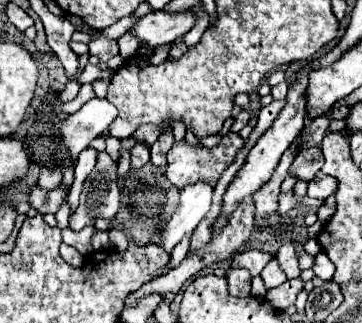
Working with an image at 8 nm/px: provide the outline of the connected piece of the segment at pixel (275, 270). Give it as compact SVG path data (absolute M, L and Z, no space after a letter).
M271 259L271 261L265 265L265 269L261 271L261 277L263 277L263 283L265 283L265 287L267 287L267 289L277 287L277 285L281 285L281 283L287 279L287 277L285 277L285 273L281 271L281 267L279 267L277 259Z

